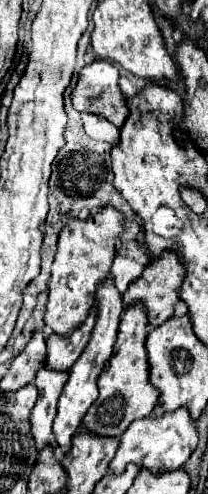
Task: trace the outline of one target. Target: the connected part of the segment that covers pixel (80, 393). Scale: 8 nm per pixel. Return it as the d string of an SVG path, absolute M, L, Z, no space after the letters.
M111 277L105 279L97 287L95 305L97 305L97 319L95 319L95 327L91 331L91 339L89 339L85 351L81 353L81 357L75 361L75 365L69 371L69 379L63 387L61 397L59 397L59 411L57 411L57 417L55 417L55 423L53 423L55 439L57 439L59 447L65 453L67 453L67 447L71 447L71 439L73 439L75 431L79 429L79 419L83 419L87 409L97 399L95 379L99 377L99 371L105 367L107 359L111 357L111 351L113 351L113 345L115 345L115 339L117 339L117 327L119 327L119 317L121 317L121 311L123 311L123 303L121 303L121 293L113 285Z

